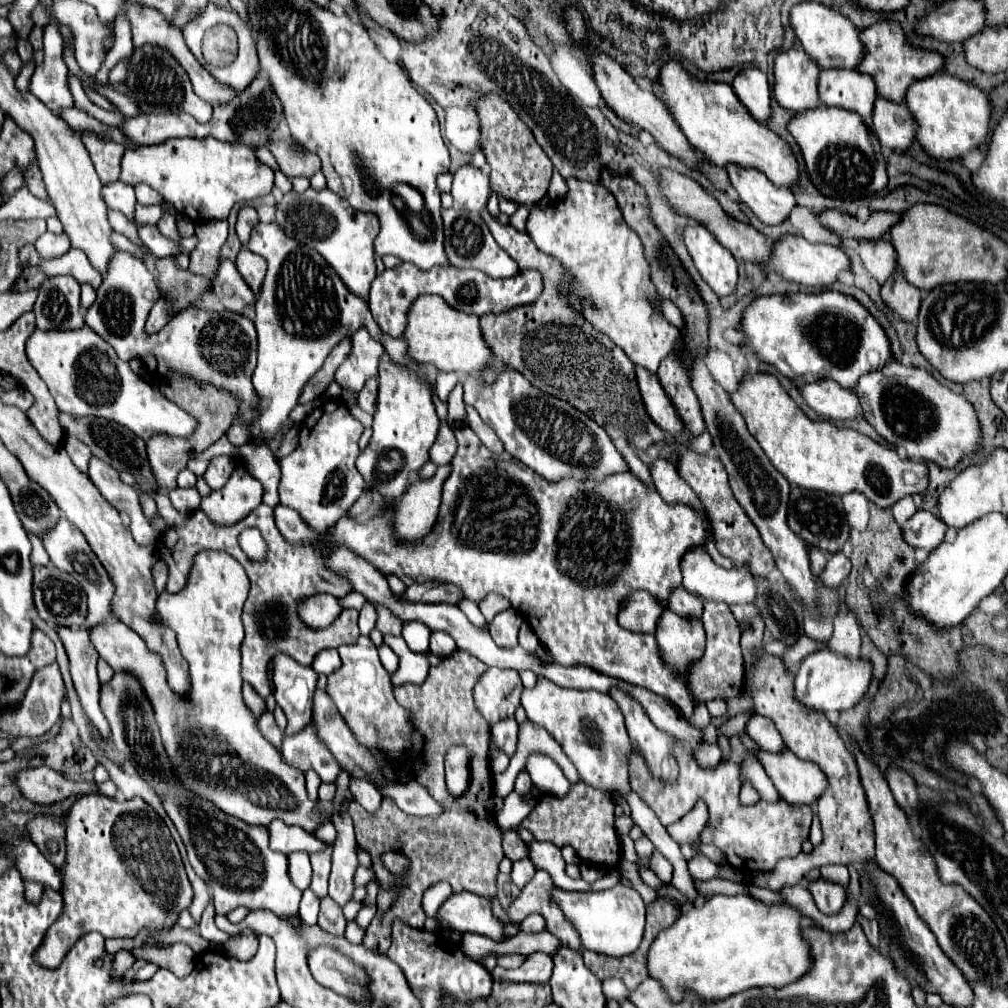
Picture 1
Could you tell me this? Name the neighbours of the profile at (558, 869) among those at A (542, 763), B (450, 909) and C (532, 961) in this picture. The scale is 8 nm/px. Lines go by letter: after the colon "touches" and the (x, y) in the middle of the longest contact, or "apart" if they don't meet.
A: apart
B: apart
C: apart

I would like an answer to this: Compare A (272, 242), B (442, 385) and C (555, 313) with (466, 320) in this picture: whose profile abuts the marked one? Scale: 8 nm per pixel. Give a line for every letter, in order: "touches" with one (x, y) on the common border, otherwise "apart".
A: touches (408, 352)
B: touches (454, 372)
C: touches (484, 338)

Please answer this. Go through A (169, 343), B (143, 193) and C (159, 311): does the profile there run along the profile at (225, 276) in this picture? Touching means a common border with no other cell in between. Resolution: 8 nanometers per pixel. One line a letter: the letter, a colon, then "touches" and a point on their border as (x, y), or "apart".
A: touches (231, 311)
B: apart
C: apart

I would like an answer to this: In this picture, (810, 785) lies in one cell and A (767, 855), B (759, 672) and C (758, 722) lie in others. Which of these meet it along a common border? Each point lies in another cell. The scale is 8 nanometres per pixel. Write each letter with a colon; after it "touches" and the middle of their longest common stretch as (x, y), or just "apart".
A: touches (796, 804)
B: touches (816, 765)
C: touches (772, 751)

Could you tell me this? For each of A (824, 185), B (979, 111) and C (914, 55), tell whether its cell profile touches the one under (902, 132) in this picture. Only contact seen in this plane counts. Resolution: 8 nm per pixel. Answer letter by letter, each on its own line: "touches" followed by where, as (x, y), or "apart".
A: touches (875, 137)
B: touches (912, 119)
C: touches (890, 100)

